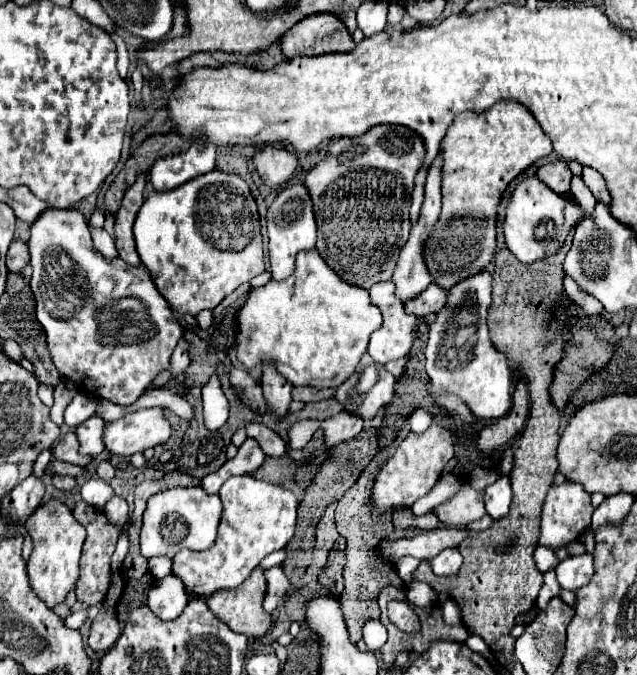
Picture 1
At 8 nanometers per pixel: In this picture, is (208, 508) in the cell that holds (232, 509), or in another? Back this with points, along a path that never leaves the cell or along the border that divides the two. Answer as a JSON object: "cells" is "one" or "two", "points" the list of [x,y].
{"cells":"two","points":[[172,560],[179,551],[190,549],[191,551],[203,552],[215,544],[222,515],[222,501],[219,494]]}

